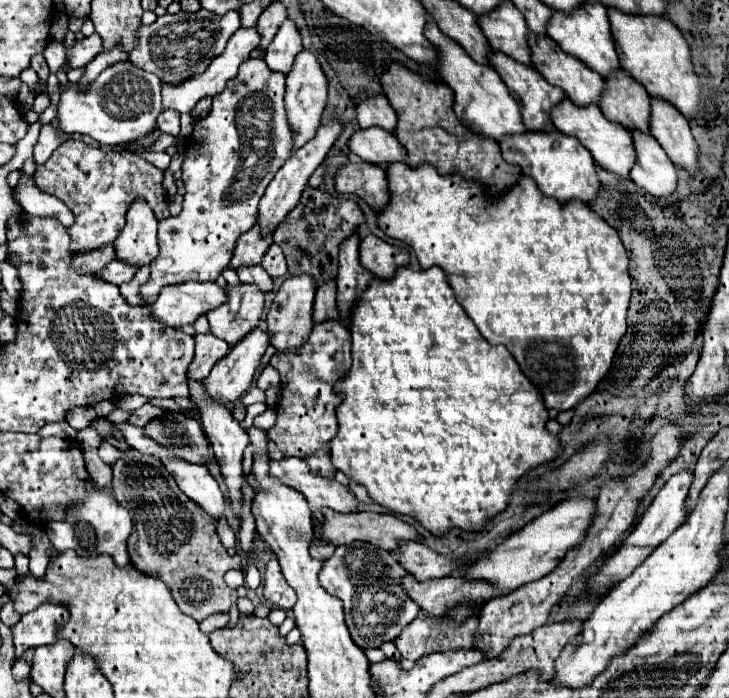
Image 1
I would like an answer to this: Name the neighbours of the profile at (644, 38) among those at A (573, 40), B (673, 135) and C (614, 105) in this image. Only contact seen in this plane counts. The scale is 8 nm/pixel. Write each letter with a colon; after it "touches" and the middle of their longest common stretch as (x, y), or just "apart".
A: touches (612, 37)
B: touches (670, 103)
C: touches (635, 80)

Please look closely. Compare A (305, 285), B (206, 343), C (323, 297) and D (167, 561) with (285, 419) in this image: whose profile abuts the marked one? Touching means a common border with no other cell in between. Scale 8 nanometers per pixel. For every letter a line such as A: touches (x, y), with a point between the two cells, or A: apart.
A: touches (301, 345)
B: apart
C: touches (325, 321)
D: apart

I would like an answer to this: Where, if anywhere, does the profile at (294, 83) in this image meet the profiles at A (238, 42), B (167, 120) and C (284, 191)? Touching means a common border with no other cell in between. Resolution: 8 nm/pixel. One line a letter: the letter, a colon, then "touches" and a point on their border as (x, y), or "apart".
A: apart
B: apart
C: touches (310, 140)

